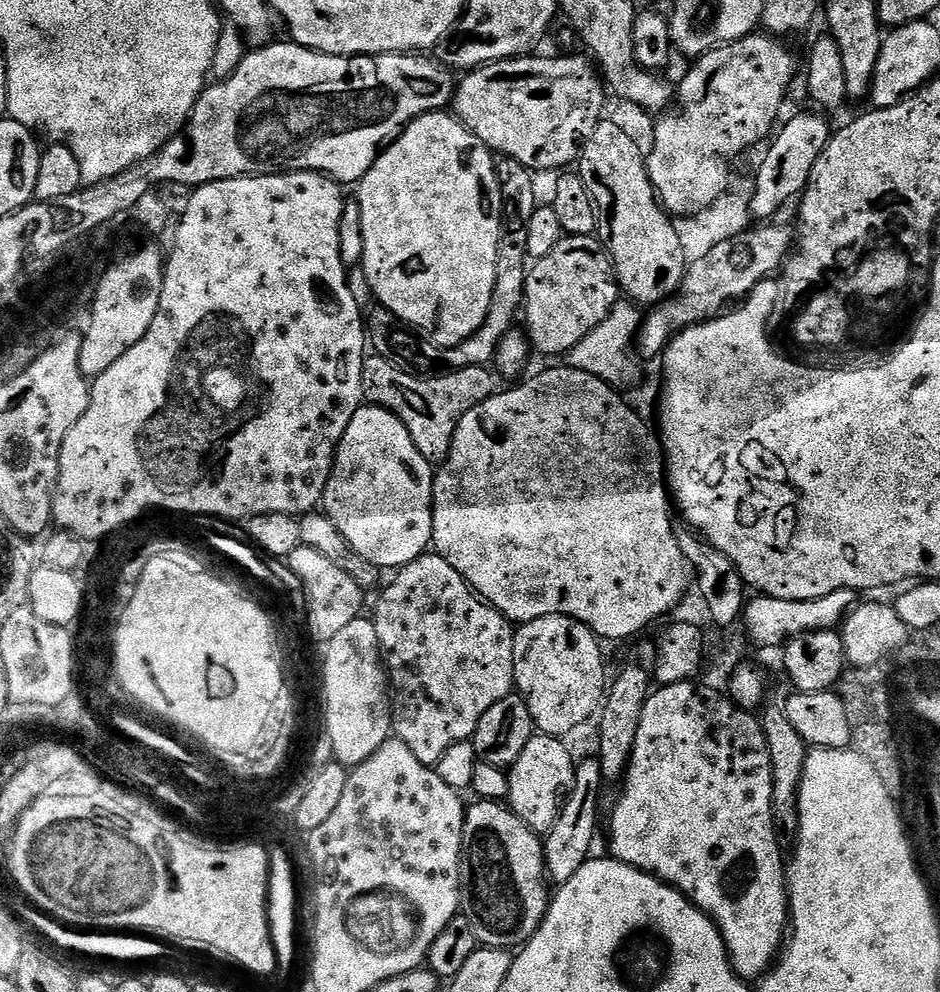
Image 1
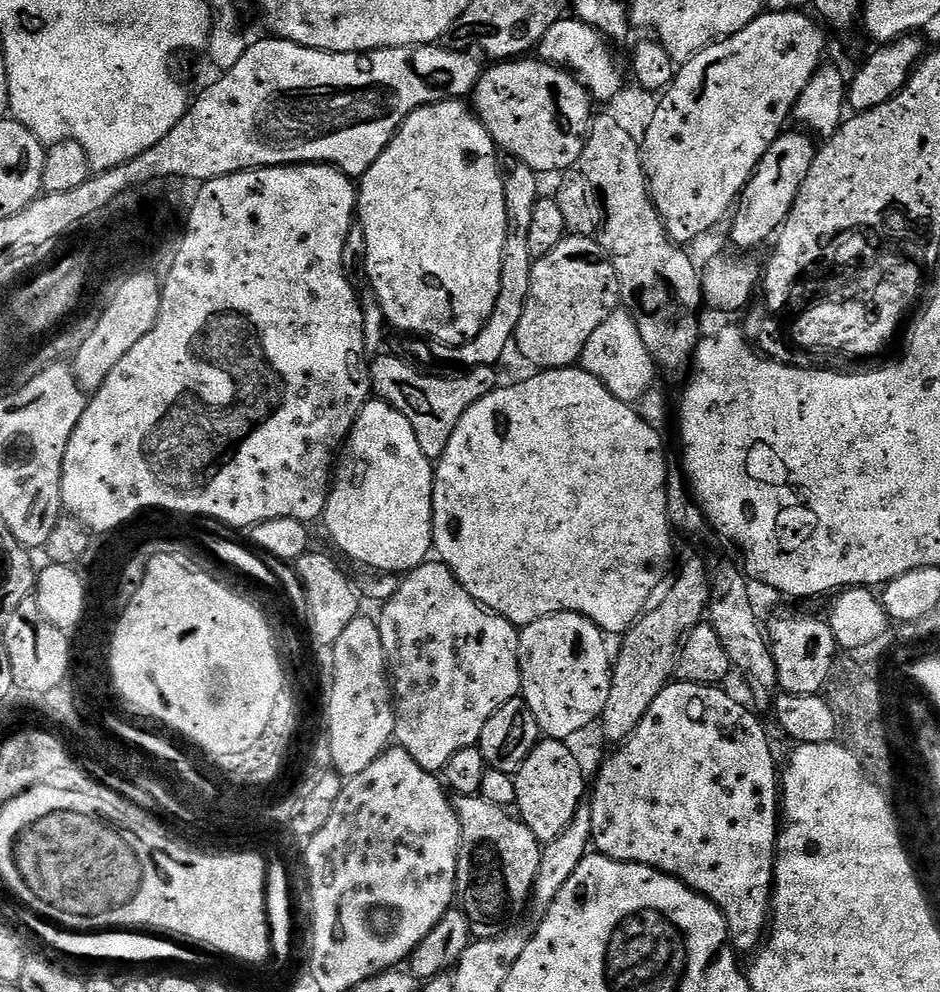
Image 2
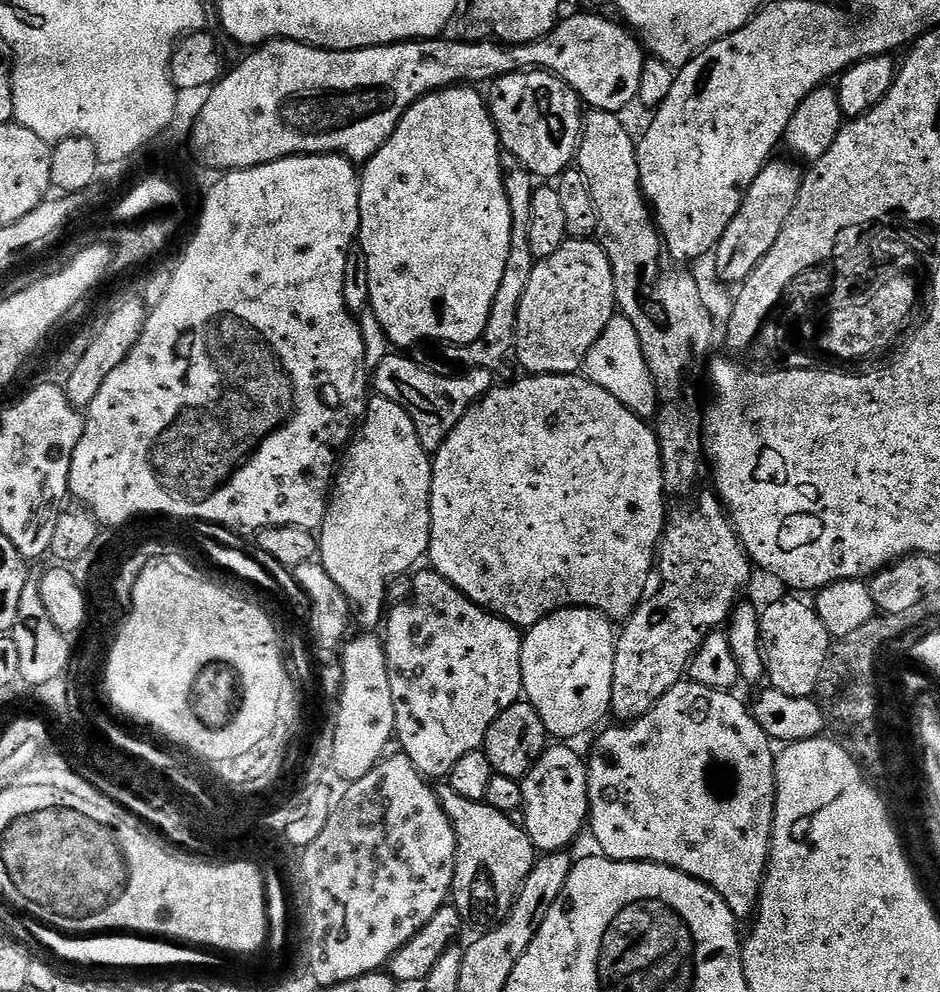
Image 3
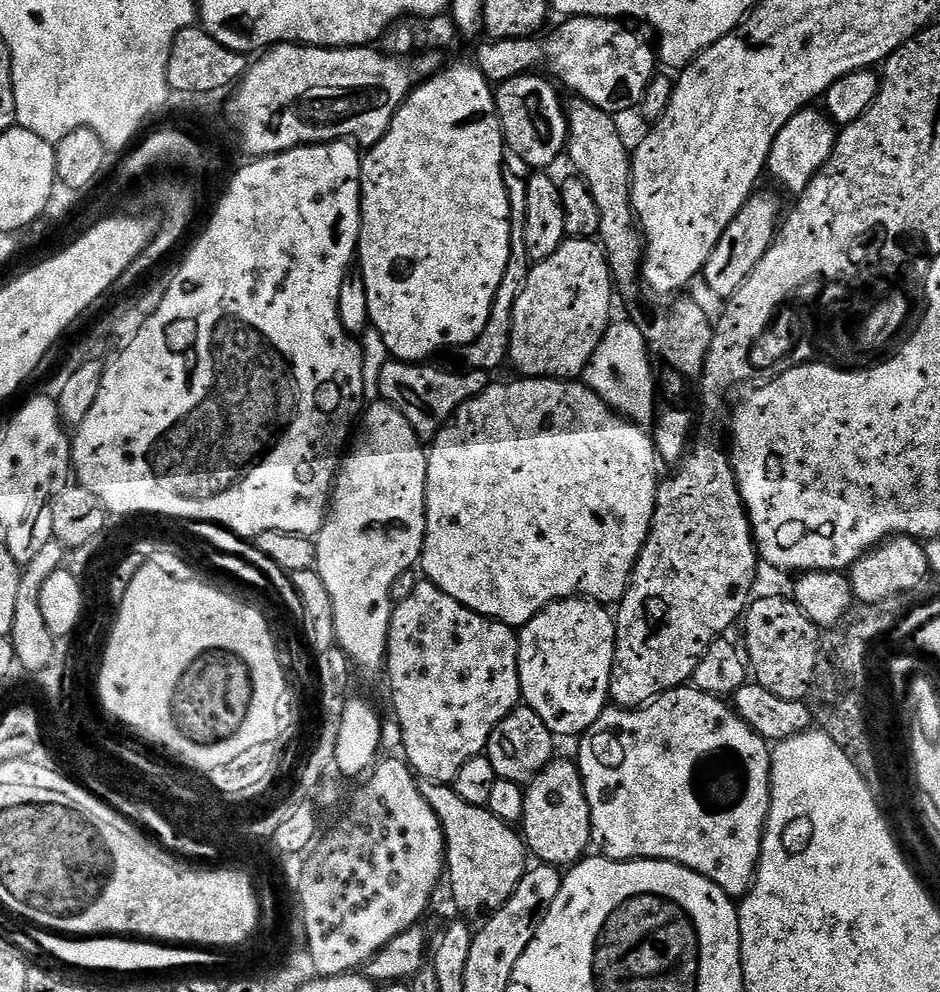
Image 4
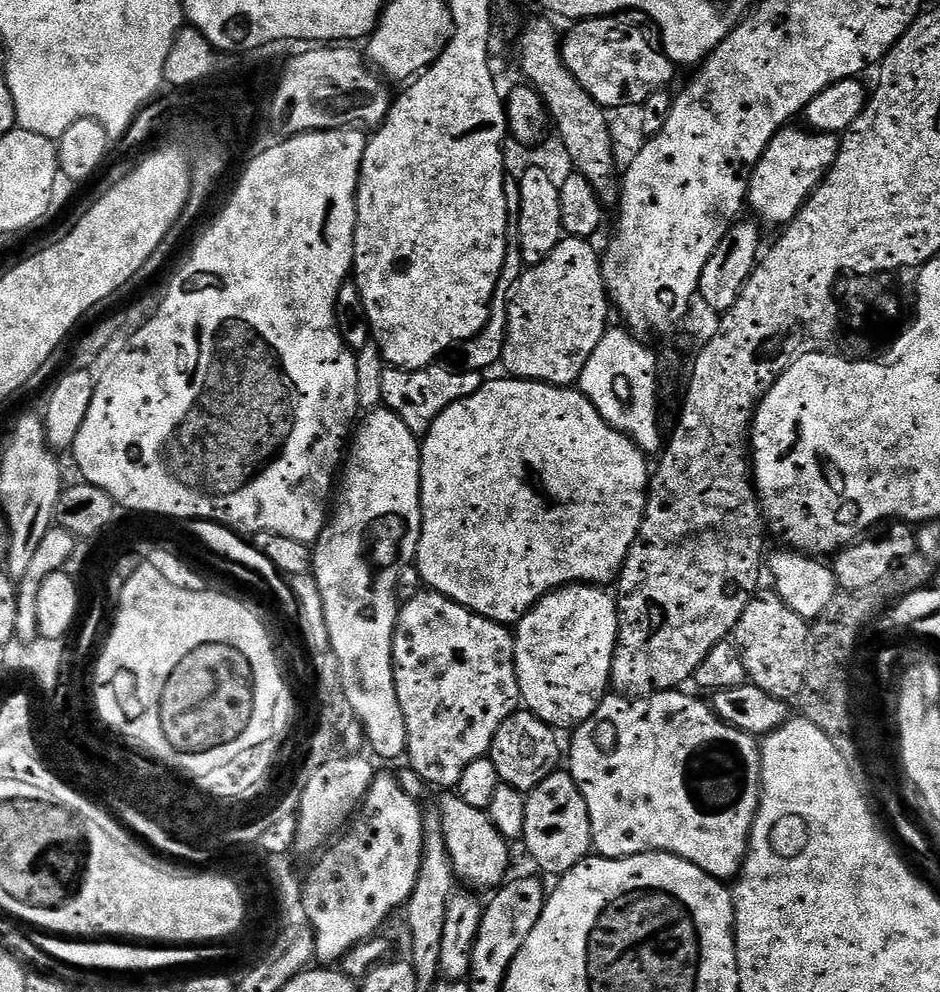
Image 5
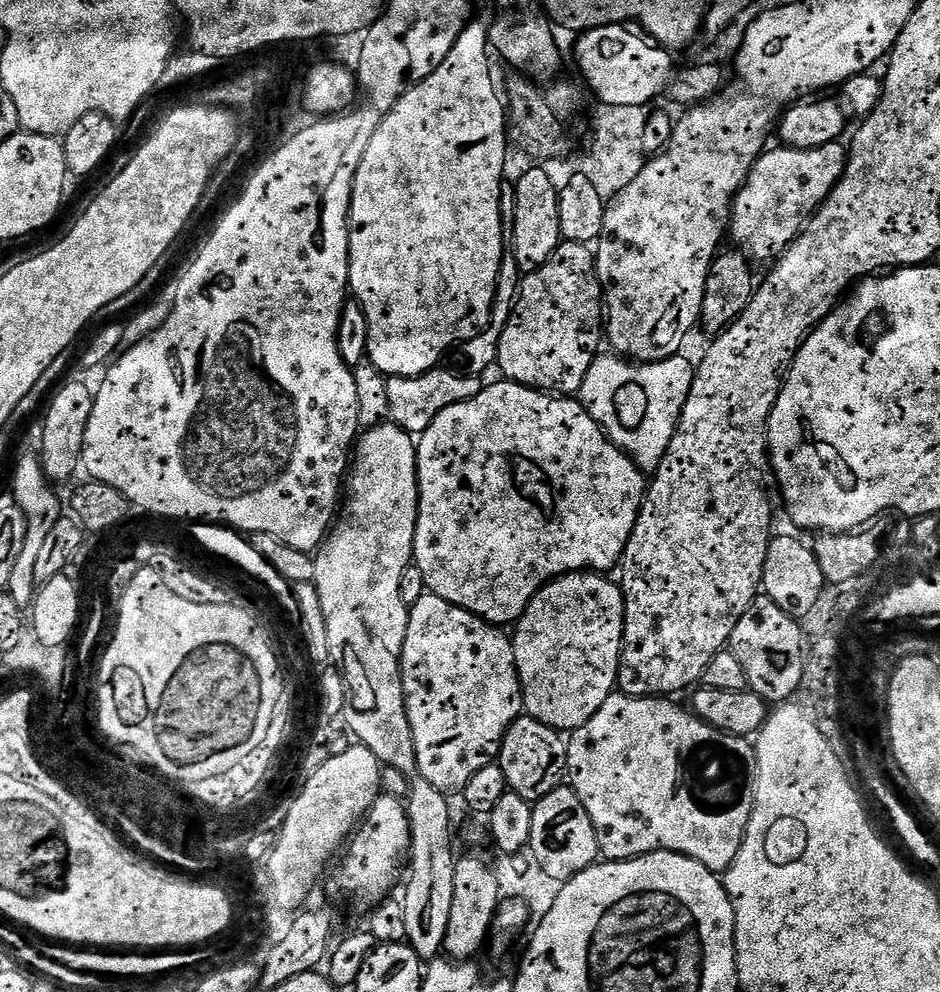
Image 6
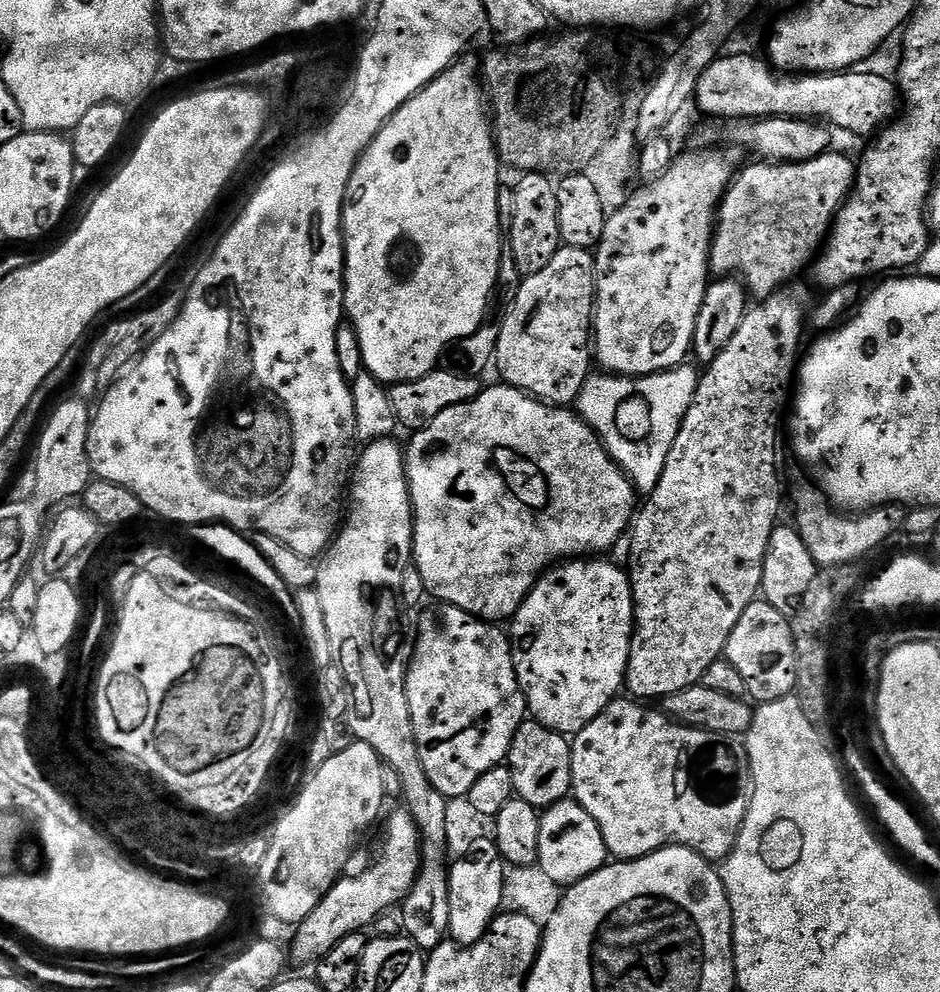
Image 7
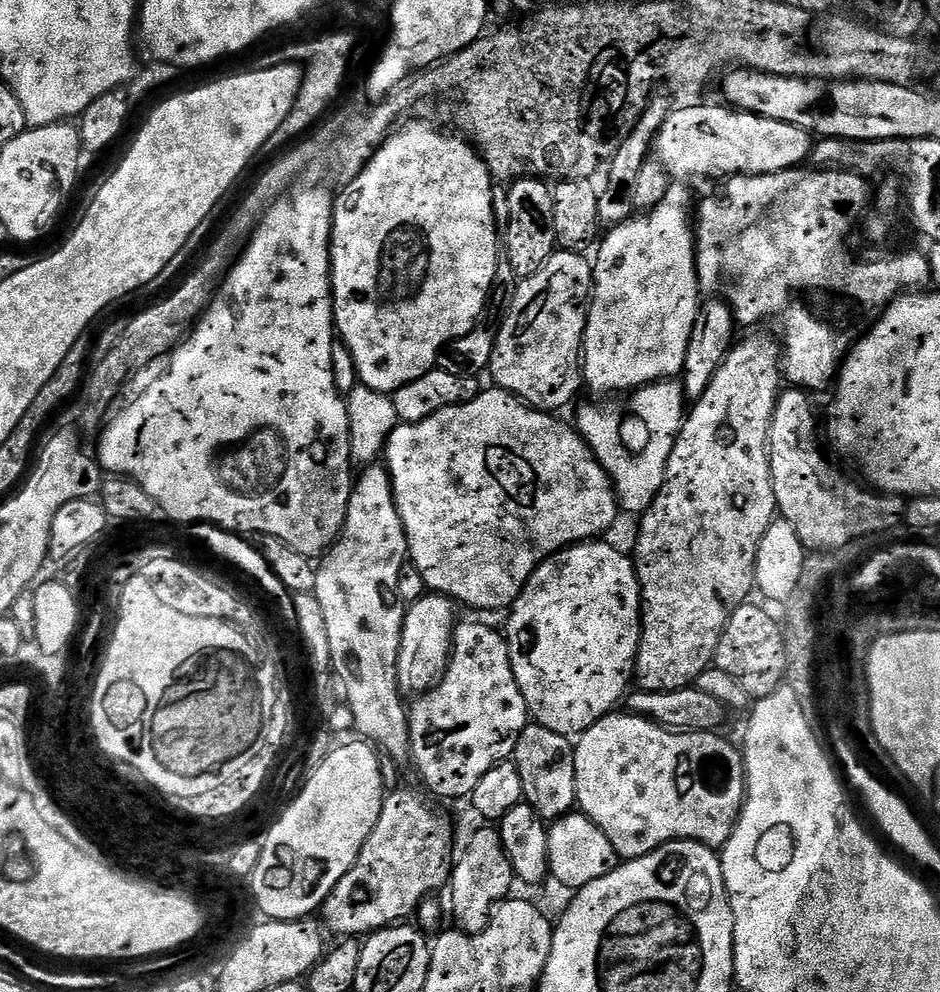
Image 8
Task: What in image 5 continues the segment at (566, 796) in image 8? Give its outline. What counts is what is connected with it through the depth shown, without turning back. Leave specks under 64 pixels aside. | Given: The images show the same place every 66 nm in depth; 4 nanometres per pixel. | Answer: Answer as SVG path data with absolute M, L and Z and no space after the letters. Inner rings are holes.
M527 710L513 712L510 718L506 718L506 722L502 722L502 726L498 726L498 734L494 734L490 753L494 770L498 770L500 775L500 782L525 794L546 782L546 778L557 772L562 764L562 744L560 748L560 740L556 735L557 729L539 720L534 713Z

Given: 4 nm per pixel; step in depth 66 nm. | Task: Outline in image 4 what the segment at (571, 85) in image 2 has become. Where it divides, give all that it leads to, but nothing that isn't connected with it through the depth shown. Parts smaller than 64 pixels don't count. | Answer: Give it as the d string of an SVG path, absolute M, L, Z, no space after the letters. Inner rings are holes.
M525 74L499 84L495 89L496 109L507 151L529 164L532 170L548 170L568 143L568 113L565 101L560 101L556 93L557 85L536 75L540 74Z

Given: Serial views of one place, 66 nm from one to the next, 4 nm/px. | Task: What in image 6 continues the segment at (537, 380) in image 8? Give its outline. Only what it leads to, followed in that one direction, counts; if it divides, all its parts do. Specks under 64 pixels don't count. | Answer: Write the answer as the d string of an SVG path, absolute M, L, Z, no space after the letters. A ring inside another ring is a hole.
M561 243L558 251L554 253L549 260L538 270L527 273L521 279L520 291L517 295L515 305L512 310L512 316L508 319L508 324L502 330L502 338L498 346L498 358L496 364L501 368L503 379L512 380L516 384L525 384L527 388L534 388L541 392L549 394L576 394L579 393L582 382L590 370L590 366L596 360L601 351L600 340L602 344L602 329L606 324L606 309L604 306L604 289L600 286L600 279L596 277L596 258L593 249L586 244Z

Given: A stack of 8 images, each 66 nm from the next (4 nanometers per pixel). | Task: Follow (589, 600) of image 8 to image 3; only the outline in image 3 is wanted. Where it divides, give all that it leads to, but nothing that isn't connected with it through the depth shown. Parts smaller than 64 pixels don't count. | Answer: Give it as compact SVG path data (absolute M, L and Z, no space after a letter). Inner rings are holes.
M559 608L556 612L543 616L523 633L520 642L524 687L522 696L534 706L538 718L542 718L549 737L560 742L572 742L575 736L590 731L595 724L605 723L604 715L607 717L612 711L616 637L613 621L593 608Z

